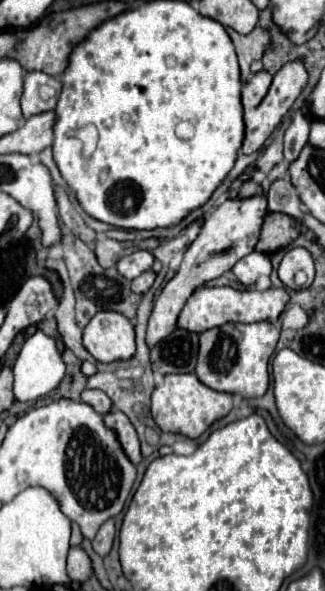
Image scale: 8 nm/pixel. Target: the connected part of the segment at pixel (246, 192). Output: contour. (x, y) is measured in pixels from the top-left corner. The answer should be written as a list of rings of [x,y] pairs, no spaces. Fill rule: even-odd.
[[[246,180],[240,188],[238,188],[238,198],[252,198],[256,194],[262,194],[262,188],[254,182],[254,180]]]

